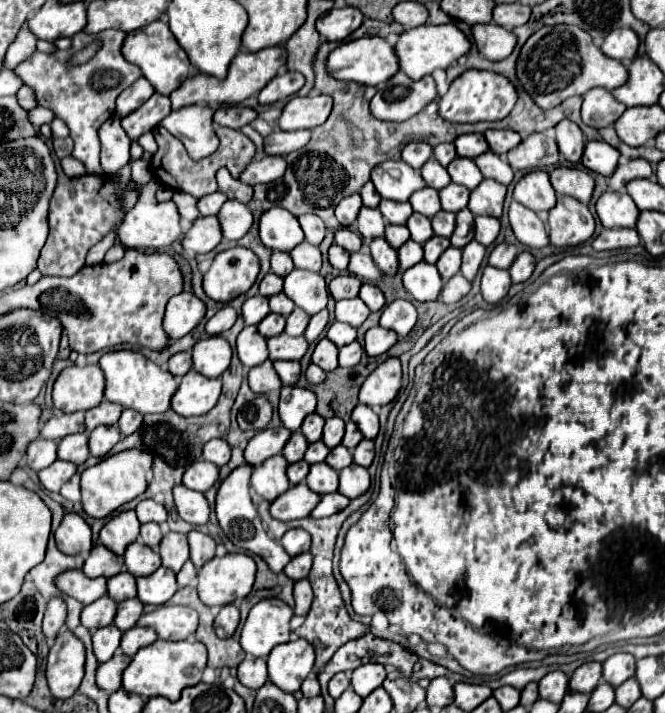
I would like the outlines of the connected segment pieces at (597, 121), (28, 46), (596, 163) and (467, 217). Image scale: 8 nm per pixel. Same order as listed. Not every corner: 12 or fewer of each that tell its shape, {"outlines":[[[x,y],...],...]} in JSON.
{"outlines":[[[609,90],[583,96],[581,118],[605,128],[625,112]],[[23,24],[3,66],[15,68],[35,52],[37,38]],[[601,140],[587,142],[581,162],[611,176],[619,152]],[[469,208],[457,212],[451,246],[463,248],[473,240]]]}

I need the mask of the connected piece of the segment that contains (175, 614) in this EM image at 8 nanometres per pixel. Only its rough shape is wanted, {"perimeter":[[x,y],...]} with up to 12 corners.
{"perimeter":[[187,606],[143,614],[161,640],[187,640],[199,616]]}

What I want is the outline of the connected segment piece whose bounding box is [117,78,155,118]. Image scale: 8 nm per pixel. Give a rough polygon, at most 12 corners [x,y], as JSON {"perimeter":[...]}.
{"perimeter":[[135,80],[117,98],[117,116],[131,114],[147,102],[153,86]]}

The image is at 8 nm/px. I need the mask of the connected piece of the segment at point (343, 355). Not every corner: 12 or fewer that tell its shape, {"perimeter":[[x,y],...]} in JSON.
{"perimeter":[[359,342],[339,350],[339,366],[359,364],[363,348]]}

